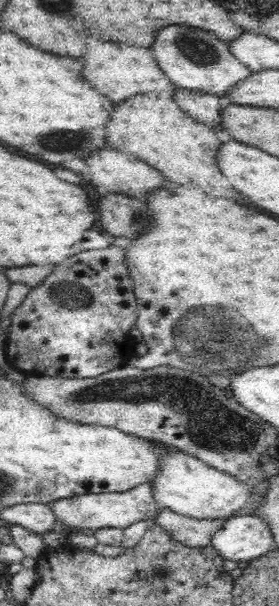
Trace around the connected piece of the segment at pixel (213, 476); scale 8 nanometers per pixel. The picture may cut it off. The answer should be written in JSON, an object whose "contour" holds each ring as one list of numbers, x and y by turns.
{"contour":[[169,449,158,456,157,480,150,482,153,486,153,499,160,507,169,508,173,512,195,518,196,520,219,520,229,517,253,498,253,486,245,485,233,476,215,470,202,460,183,451]]}

